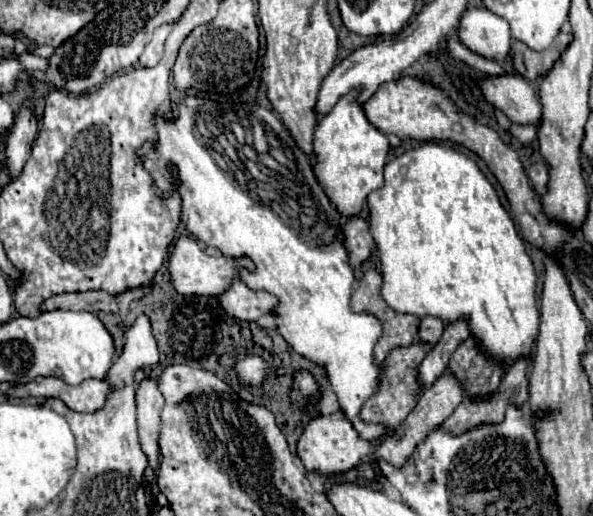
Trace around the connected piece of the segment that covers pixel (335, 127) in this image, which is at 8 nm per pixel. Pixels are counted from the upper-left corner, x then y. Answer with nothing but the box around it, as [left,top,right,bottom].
[313,94,389,216]

